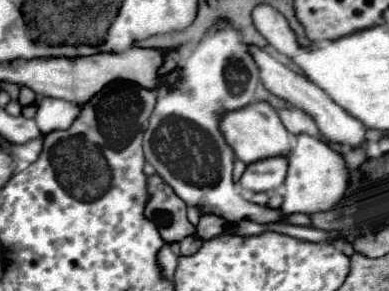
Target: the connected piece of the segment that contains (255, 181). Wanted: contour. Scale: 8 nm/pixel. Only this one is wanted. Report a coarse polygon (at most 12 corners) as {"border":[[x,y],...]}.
{"border":[[286,157],[252,163],[240,185],[254,193],[278,189],[286,179]]}

